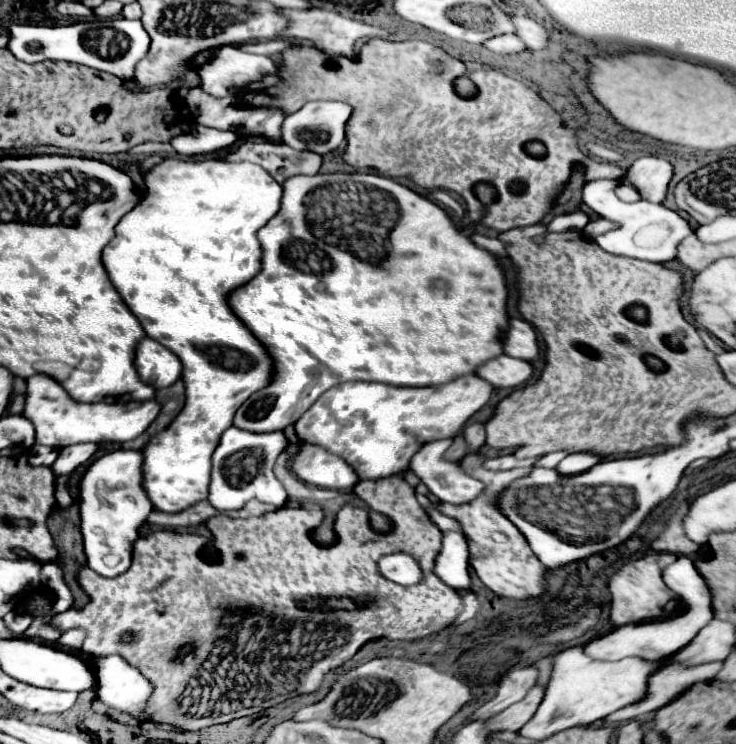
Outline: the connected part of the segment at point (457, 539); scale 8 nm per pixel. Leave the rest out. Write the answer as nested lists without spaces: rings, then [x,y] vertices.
[[[444,532],[444,544],[440,556],[436,558],[434,572],[458,590],[470,588],[470,556],[466,538],[462,534]]]

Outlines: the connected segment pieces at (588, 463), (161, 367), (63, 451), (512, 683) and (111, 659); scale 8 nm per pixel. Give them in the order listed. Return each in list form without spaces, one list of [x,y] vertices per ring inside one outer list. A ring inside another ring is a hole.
[[[578,452],[578,454],[568,454],[558,466],[556,466],[556,472],[558,474],[580,474],[588,468],[592,468],[594,464],[600,462],[600,456],[594,456],[594,454],[588,454],[588,452]]]
[[[148,336],[142,338],[134,364],[140,378],[156,390],[172,386],[182,376],[182,362],[176,358],[176,354]]]
[[[74,444],[74,446],[60,448],[58,458],[50,466],[54,478],[60,478],[64,474],[70,474],[76,466],[84,464],[96,452],[96,448],[98,448],[96,444]]]
[[[530,666],[530,668],[512,668],[502,680],[500,680],[500,690],[498,694],[486,702],[482,708],[478,708],[472,716],[472,720],[484,720],[492,714],[496,714],[498,710],[508,708],[510,704],[522,700],[528,690],[536,684],[538,680],[538,668]]]
[[[110,654],[110,656],[96,656],[96,676],[100,682],[100,688],[96,692],[98,700],[122,714],[128,714],[130,718],[138,720],[138,722],[150,722],[150,714],[148,714],[148,700],[154,692],[154,686],[148,678],[144,678],[144,674],[140,670],[136,670],[134,666],[130,666],[120,654]]]

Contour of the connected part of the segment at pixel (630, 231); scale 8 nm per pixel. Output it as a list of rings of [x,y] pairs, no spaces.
[[[596,180],[584,186],[582,202],[590,206],[600,218],[608,218],[618,224],[616,230],[606,232],[596,238],[596,242],[612,254],[648,260],[648,262],[670,262],[676,260],[678,246],[684,238],[692,234],[692,228],[688,222],[678,216],[674,210],[668,210],[664,204],[652,204],[652,202],[622,202],[616,195],[615,189],[623,182],[618,180]]]

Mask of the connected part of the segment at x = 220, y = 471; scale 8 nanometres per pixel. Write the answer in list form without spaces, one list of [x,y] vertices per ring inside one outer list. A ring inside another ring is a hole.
[[[230,426],[218,444],[218,450],[212,456],[212,482],[210,482],[210,496],[208,502],[218,512],[230,512],[230,510],[242,510],[244,504],[252,498],[258,498],[260,502],[274,504],[276,508],[284,506],[286,492],[282,484],[274,478],[274,462],[278,454],[288,444],[284,432],[272,432],[272,434],[252,434],[246,430],[238,430],[236,426]]]

